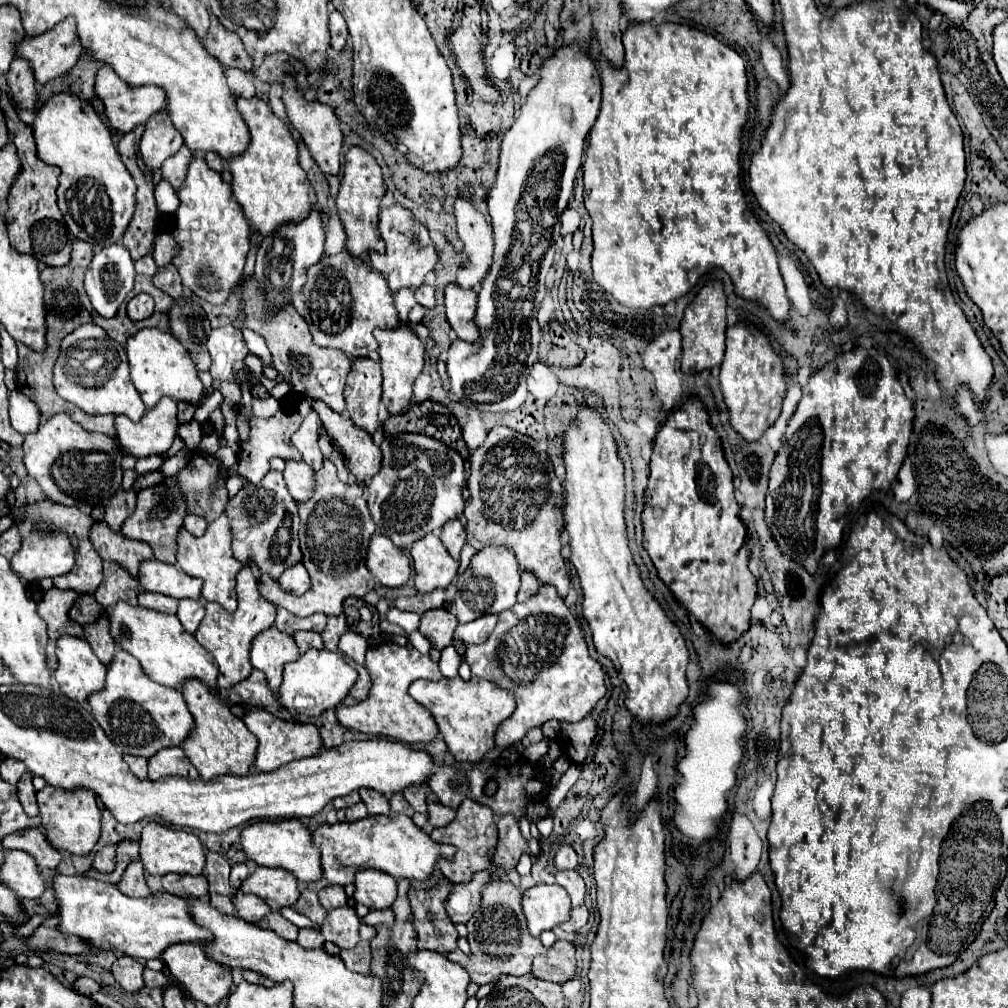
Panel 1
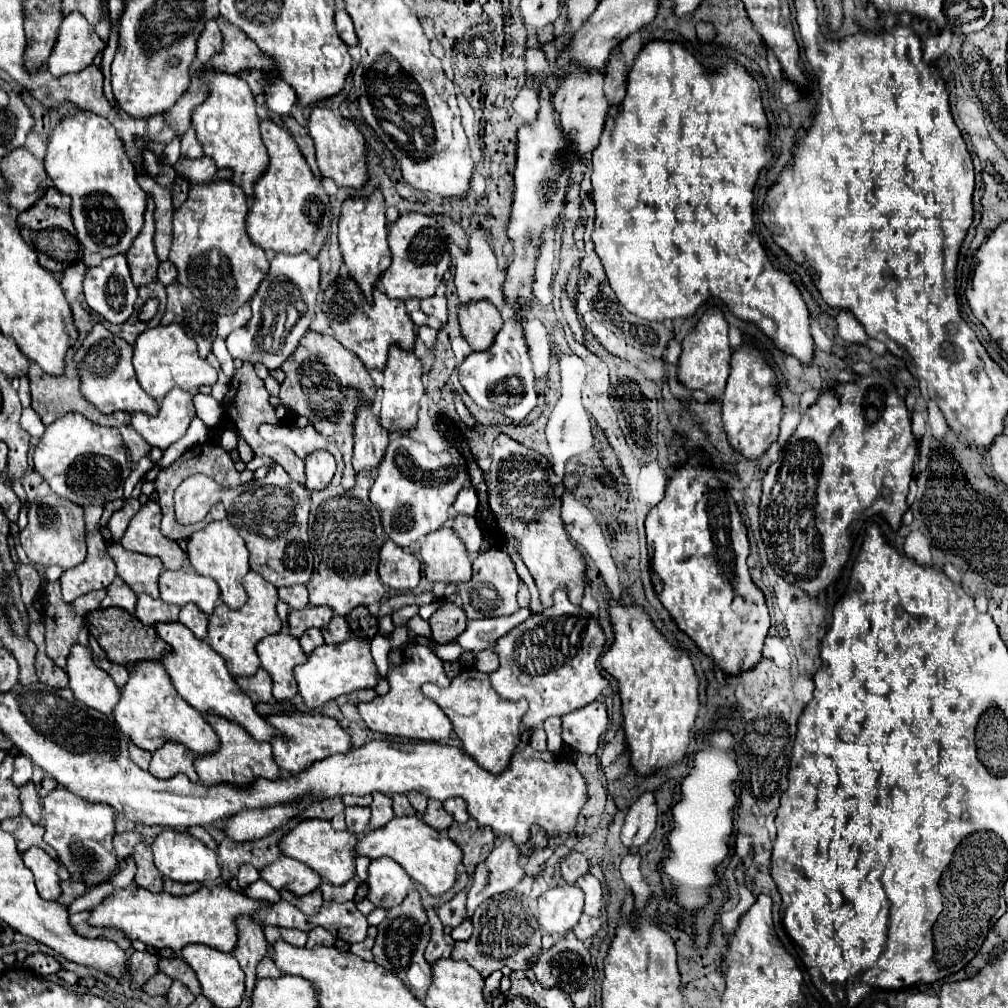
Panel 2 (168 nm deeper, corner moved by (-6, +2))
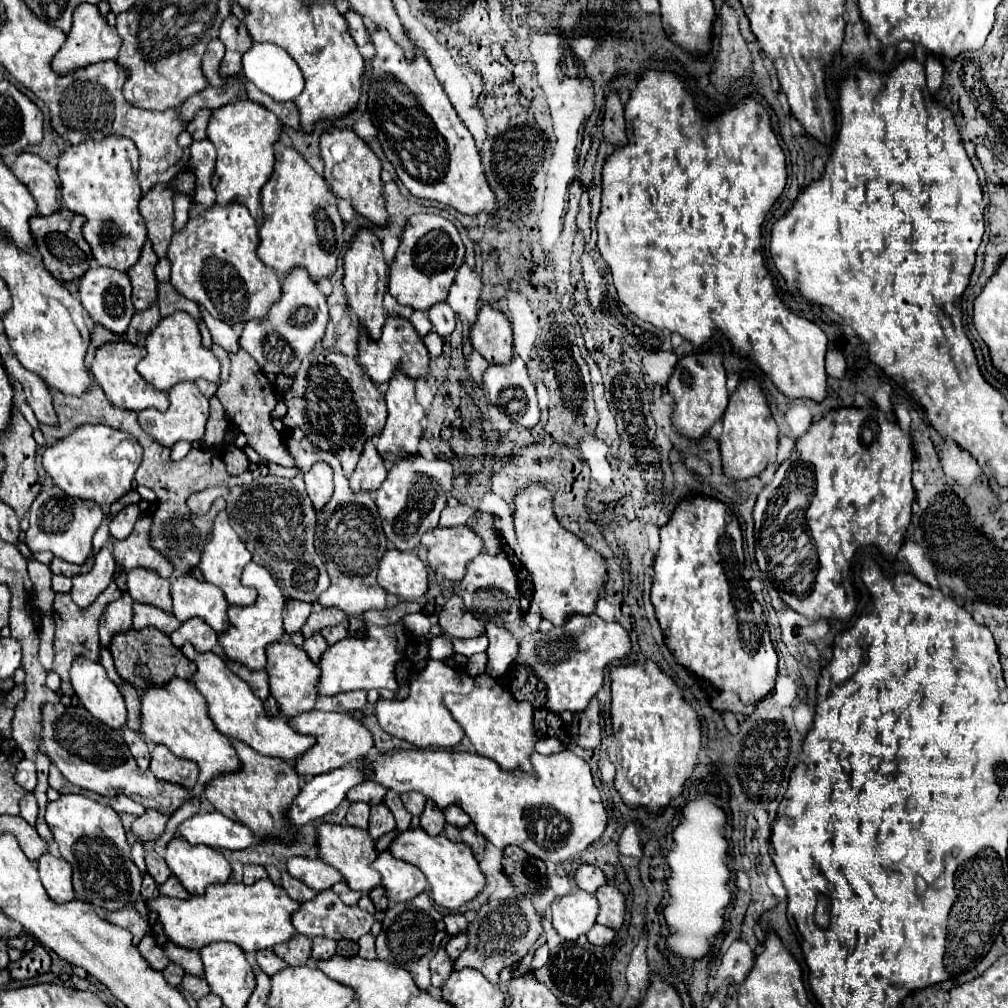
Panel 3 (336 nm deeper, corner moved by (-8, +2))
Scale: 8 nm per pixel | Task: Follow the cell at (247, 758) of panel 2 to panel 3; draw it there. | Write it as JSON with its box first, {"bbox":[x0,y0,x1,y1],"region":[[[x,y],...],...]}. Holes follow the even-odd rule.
{"bbox":[204,740,300,844],"region":[[[234,740],[232,742],[240,760],[242,760],[242,770],[240,774],[226,774],[214,778],[208,786],[204,796],[214,804],[218,812],[222,812],[228,818],[236,818],[236,822],[248,826],[252,834],[256,834],[260,840],[278,840],[282,844],[290,844],[294,836],[298,834],[292,830],[290,822],[286,820],[288,806],[300,792],[298,784],[298,774],[290,764],[286,764],[280,758],[268,758],[246,746],[244,742]]]}

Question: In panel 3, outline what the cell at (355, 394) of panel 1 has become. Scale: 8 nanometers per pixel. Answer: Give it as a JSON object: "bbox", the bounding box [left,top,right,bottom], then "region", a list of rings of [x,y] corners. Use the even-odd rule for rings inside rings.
{"bbox":[350,438,386,492],"region":[[[370,438],[364,446],[364,452],[362,452],[362,458],[360,458],[356,470],[350,476],[352,490],[374,492],[380,488],[384,478],[386,478],[386,464],[384,464],[384,460],[380,460],[376,442]]]}

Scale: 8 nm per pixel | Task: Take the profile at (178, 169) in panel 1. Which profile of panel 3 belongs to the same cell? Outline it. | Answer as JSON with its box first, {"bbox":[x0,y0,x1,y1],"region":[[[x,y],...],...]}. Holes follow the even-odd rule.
{"bbox":[188,108,212,140],"region":[[[204,108],[204,110],[198,110],[198,112],[196,112],[196,118],[190,120],[188,132],[192,134],[194,140],[204,140],[204,138],[206,138],[206,126],[208,126],[210,116],[212,116],[212,110]]]}

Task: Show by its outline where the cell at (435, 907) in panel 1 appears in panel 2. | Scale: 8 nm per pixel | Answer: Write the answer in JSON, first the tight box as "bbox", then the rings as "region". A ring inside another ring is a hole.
{"bbox":[426,908,454,964],"region":[[[426,908],[426,914],[428,914],[428,922],[432,926],[432,936],[430,936],[430,942],[428,942],[428,948],[426,948],[426,960],[428,960],[428,964],[432,964],[438,958],[446,958],[446,956],[452,954],[454,940],[452,940],[452,936],[448,936],[444,932],[444,924],[438,918],[434,908]]]}

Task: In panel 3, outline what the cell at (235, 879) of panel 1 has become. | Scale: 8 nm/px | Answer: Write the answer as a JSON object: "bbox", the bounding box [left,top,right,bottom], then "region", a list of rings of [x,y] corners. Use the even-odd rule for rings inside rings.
{"bbox":[244,866,268,884],"region":[[[244,866],[244,884],[254,884],[256,880],[262,880],[262,878],[268,878],[266,870],[262,866]]]}

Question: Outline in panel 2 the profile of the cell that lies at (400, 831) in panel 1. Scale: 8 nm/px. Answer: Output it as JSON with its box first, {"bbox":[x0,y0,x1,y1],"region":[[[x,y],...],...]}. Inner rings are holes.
{"bbox":[354,816,462,896],"region":[[[416,816],[392,818],[392,822],[388,822],[386,826],[366,832],[362,838],[358,838],[354,854],[368,858],[388,856],[396,860],[406,870],[406,874],[414,882],[422,884],[432,896],[442,896],[446,890],[452,888],[456,880],[456,868],[462,862],[462,850],[444,832],[430,828]]]}

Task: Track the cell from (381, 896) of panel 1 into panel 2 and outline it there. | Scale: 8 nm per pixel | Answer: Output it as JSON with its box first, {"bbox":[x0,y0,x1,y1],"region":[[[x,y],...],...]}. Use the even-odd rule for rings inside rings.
{"bbox":[368,858,412,908],"region":[[[392,858],[372,860],[368,868],[368,900],[376,908],[398,906],[412,886],[410,876]]]}

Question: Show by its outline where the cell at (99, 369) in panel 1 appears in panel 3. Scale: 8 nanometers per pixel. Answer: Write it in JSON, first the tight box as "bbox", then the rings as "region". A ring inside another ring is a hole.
{"bbox":[90,342,168,412],"region":[[[108,342],[96,350],[90,372],[94,374],[96,384],[106,392],[108,400],[116,408],[126,408],[126,410],[134,410],[134,412],[142,412],[144,408],[156,408],[156,410],[164,412],[168,408],[168,396],[164,392],[156,390],[152,384],[144,382],[144,378],[136,372],[136,364],[144,358],[144,354],[146,354],[146,350],[136,344]]]}

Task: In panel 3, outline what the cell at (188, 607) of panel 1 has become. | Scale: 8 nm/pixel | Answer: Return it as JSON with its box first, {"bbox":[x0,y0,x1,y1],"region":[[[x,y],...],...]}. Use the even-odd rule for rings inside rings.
{"bbox":[170,618,218,652],"region":[[[190,618],[170,638],[176,648],[182,648],[184,644],[192,644],[198,652],[210,652],[218,640],[218,634],[204,620]]]}

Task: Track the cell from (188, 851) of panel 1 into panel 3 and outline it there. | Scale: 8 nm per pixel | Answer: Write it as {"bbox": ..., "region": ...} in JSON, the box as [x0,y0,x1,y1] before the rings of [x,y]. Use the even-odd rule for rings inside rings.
{"bbox":[164,838,232,896],"region":[[[182,838],[168,842],[164,860],[192,896],[202,896],[210,884],[228,882],[232,874],[230,864],[218,850],[204,844],[188,844]]]}

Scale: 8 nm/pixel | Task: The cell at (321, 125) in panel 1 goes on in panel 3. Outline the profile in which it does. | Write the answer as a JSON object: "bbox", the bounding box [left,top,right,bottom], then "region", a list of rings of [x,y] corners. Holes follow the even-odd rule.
{"bbox":[320,128,388,228],"region":[[[342,128],[324,132],[320,136],[320,154],[324,160],[324,180],[330,186],[332,194],[336,198],[346,198],[352,202],[352,208],[368,218],[372,224],[386,228],[388,226],[388,212],[384,208],[384,196],[382,196],[382,164],[376,158],[376,154],[368,148],[366,142],[362,142],[354,130]]]}

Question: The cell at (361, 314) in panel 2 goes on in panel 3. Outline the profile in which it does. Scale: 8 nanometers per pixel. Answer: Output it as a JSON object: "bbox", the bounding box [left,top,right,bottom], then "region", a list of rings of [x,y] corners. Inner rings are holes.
{"bbox":[358,318,430,384],"region":[[[388,318],[386,326],[382,330],[382,338],[376,340],[376,342],[372,342],[364,334],[364,330],[360,330],[360,356],[358,356],[358,362],[374,384],[388,382],[392,378],[394,370],[402,370],[412,380],[426,378],[430,374],[430,366],[428,366],[430,354],[424,346],[422,338],[416,334],[414,326],[404,318]]]}

